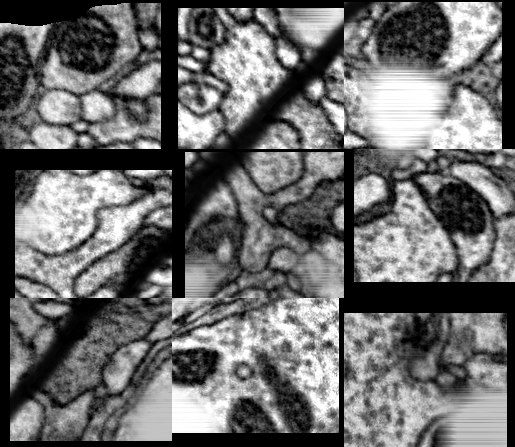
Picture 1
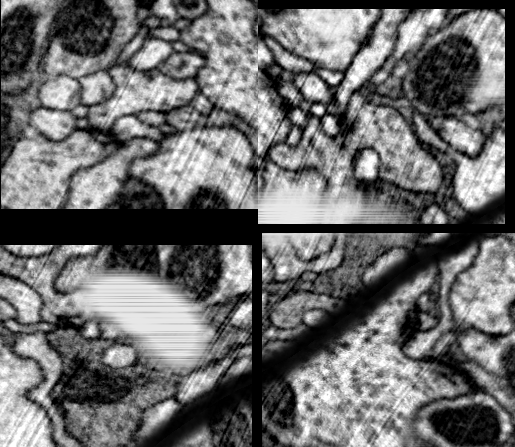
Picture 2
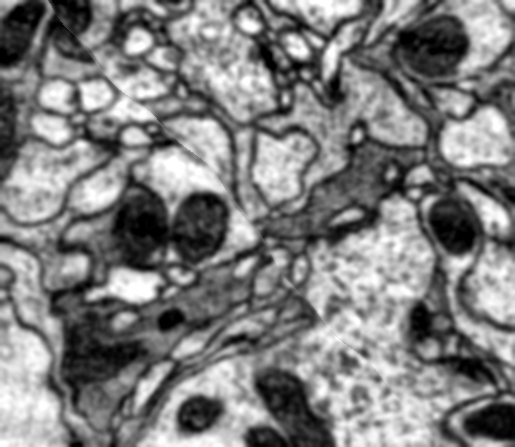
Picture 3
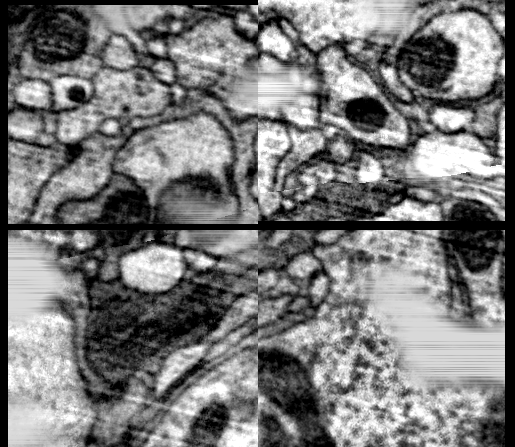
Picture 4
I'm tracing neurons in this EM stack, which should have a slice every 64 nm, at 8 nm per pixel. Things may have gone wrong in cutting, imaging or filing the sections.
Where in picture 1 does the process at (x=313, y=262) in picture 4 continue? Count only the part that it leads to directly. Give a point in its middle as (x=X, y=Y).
(x=284, y=259)

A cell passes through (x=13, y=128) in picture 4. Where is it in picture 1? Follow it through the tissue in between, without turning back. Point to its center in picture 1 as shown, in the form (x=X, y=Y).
(x=53, y=142)

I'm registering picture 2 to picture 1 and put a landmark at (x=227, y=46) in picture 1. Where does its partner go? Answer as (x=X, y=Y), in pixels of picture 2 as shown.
(x=210, y=20)

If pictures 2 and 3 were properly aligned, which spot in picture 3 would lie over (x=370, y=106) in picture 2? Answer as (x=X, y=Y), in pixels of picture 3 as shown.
(x=355, y=72)

